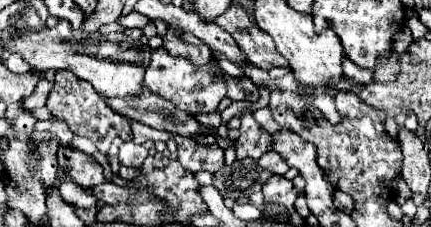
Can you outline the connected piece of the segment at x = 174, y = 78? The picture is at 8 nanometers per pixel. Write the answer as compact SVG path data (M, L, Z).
M155 49L151 63L145 71L145 87L161 97L165 97L167 101L171 101L175 107L191 113L191 115L199 115L199 113L211 113L217 109L217 105L221 103L221 99L227 93L227 79L225 79L225 71L221 69L217 59L211 59L209 65L197 67L193 63L189 63L189 59L185 57L177 57L171 55L167 49Z

